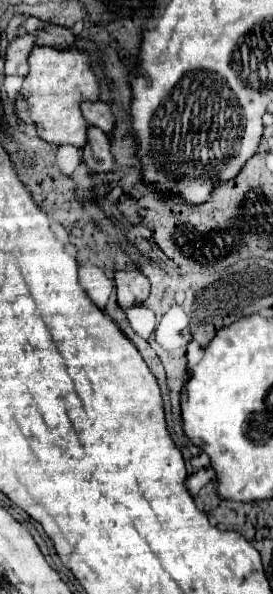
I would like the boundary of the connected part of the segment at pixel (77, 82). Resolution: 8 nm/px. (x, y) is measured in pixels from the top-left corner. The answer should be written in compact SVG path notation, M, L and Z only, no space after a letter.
M35 47L29 55L29 75L25 77L21 93L27 97L27 107L25 107L25 111L19 111L19 105L17 105L17 115L25 123L35 125L37 135L43 141L53 143L53 145L75 145L75 147L85 145L89 125L81 115L81 103L83 101L99 101L99 95L101 95L101 87L99 87L95 71L91 67L89 53L79 51L79 49L57 51L57 49L51 49L51 47Z

